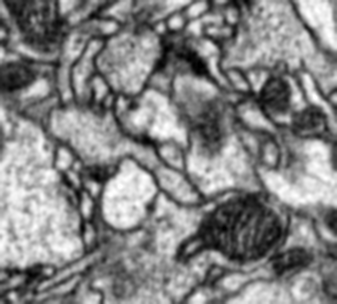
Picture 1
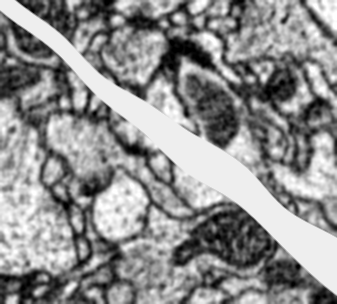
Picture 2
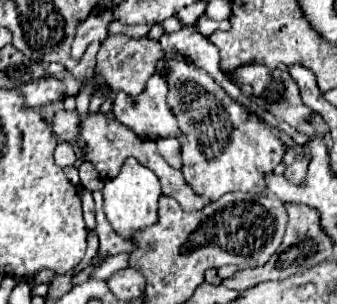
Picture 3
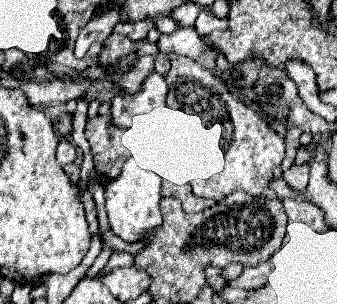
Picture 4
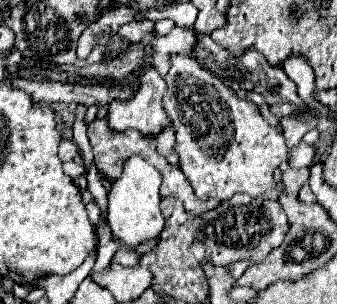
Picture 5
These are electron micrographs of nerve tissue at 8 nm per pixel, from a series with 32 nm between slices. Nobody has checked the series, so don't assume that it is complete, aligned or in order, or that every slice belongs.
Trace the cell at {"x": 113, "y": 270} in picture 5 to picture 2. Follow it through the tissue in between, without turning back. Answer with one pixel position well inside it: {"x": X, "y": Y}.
{"x": 120, "y": 293}

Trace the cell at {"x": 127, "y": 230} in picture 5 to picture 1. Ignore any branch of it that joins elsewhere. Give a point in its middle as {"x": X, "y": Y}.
{"x": 127, "y": 197}

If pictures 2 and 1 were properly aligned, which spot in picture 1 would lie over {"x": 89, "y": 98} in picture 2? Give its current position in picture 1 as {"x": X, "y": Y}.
{"x": 94, "y": 92}

